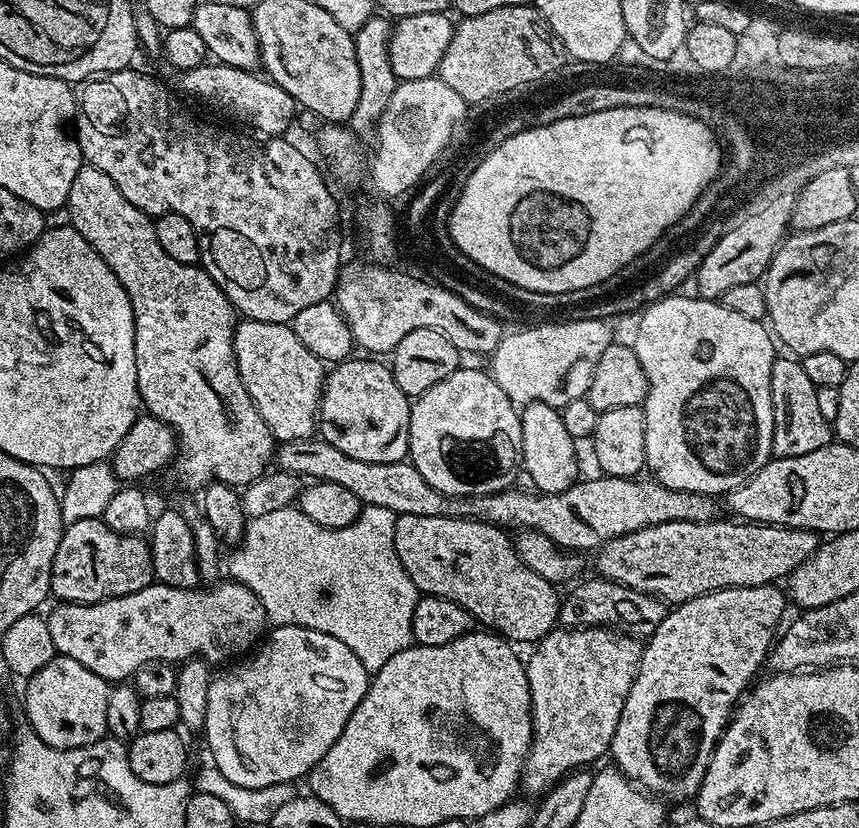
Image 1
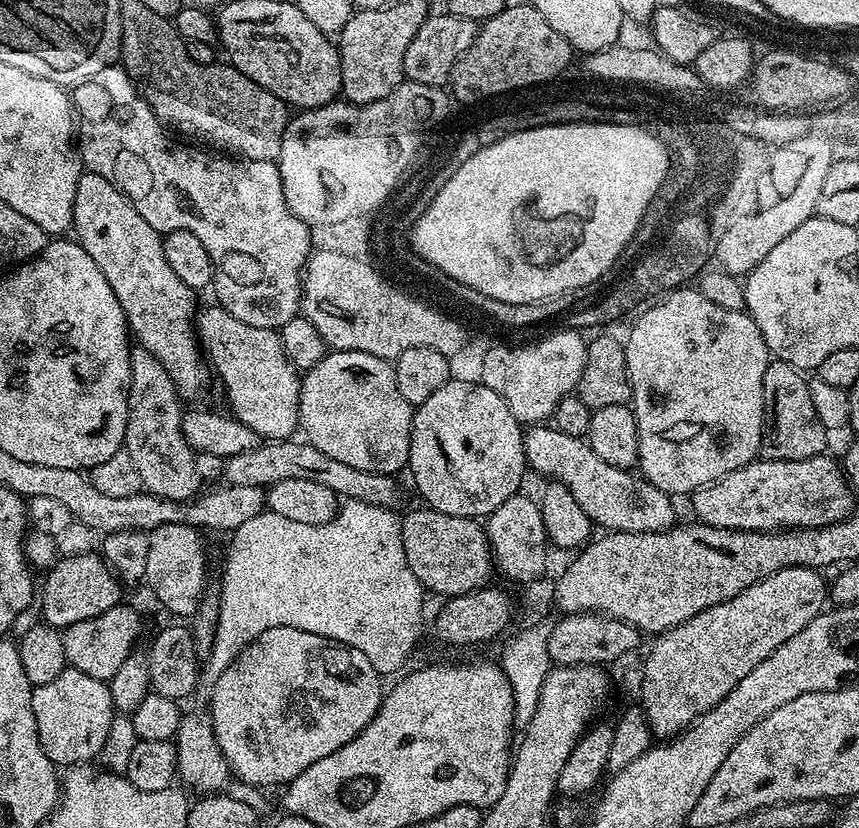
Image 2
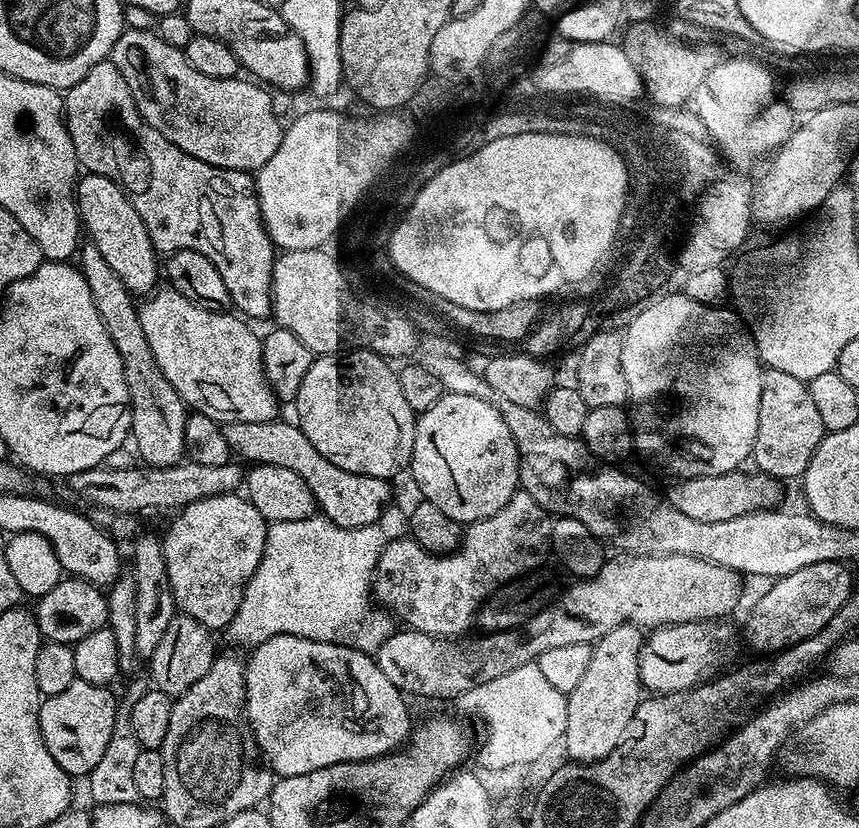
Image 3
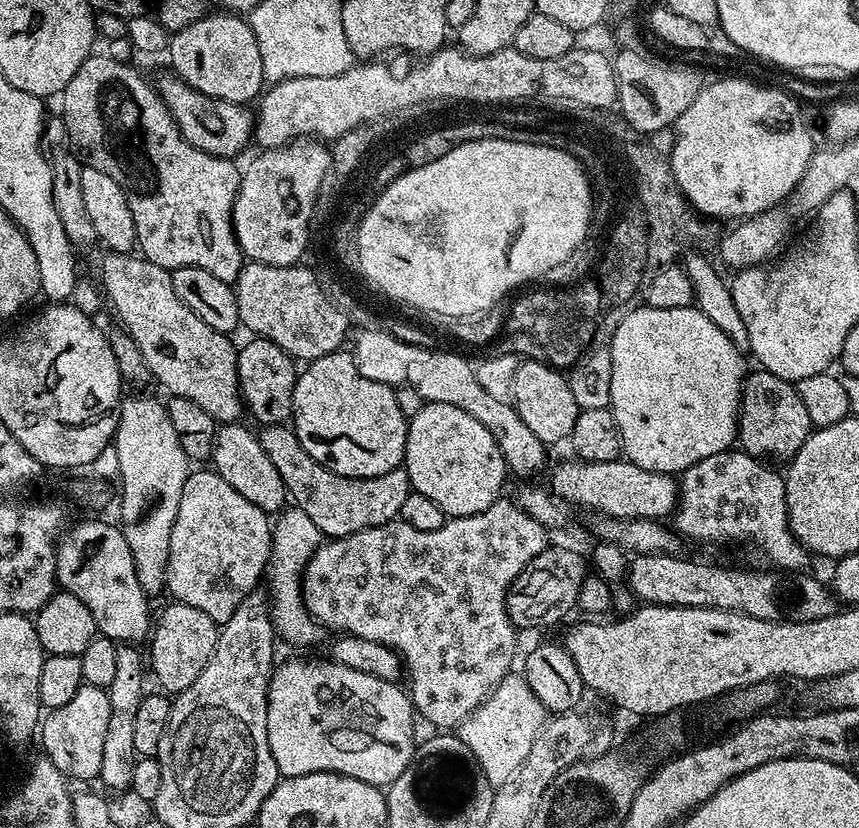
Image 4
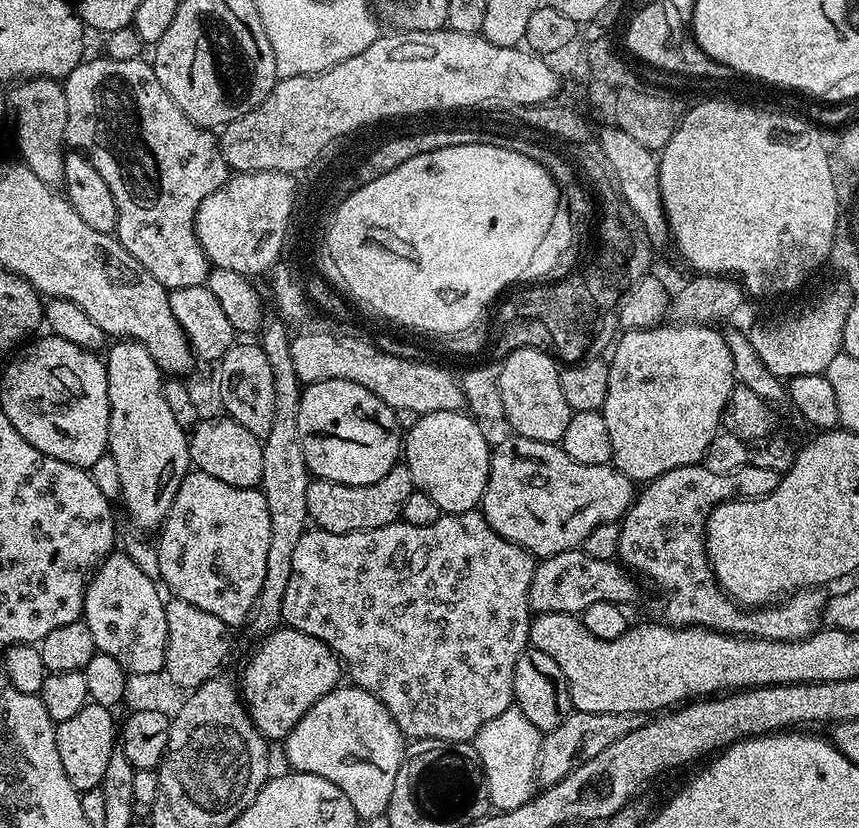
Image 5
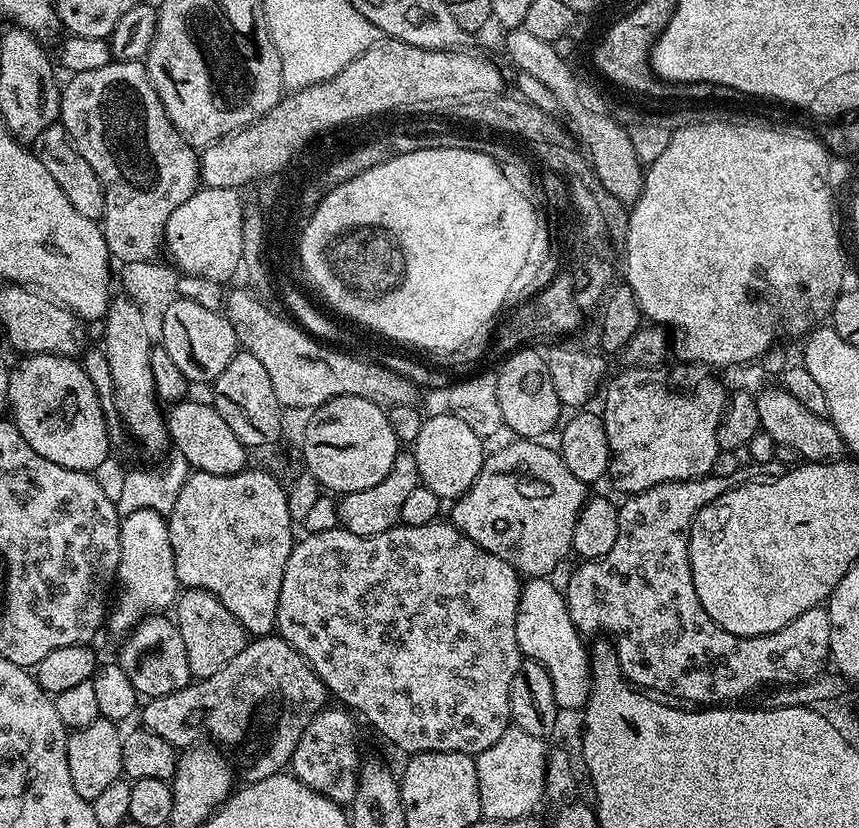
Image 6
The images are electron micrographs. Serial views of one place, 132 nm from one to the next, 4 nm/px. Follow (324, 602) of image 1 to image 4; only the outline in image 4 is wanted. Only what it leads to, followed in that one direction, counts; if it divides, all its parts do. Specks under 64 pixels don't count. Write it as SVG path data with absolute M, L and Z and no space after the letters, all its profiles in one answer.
M288 506L275 517L272 524L272 549L268 555L266 569L266 595L270 601L272 625L275 626L277 637L283 643L285 640L288 644L316 644L326 635L324 625L316 621L304 608L302 591L304 568L321 543L318 526L314 526L314 522L306 518L306 510Z

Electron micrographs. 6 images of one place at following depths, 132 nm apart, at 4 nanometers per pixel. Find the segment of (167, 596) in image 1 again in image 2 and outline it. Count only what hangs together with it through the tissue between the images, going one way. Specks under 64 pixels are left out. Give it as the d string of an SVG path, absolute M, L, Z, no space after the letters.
M127 602L115 604L106 614L86 618L86 622L74 622L63 629L62 646L66 646L68 667L90 674L90 678L108 681L120 669L122 662L137 647L136 639L140 636L140 616Z

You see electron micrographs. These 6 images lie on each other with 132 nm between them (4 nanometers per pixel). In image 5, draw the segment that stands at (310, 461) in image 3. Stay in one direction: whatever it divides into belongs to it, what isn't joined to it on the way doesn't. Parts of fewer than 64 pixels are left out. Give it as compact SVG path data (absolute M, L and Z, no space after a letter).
M397 462L378 482L366 486L350 486L342 482L309 479L306 490L308 519L321 532L350 534L390 526L400 520L402 506L414 491L407 464Z

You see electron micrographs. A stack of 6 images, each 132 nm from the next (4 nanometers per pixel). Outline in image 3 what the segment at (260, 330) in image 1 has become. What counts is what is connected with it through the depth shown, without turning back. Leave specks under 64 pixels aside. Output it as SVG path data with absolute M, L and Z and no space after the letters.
M170 286L157 287L144 299L139 301L138 313L146 342L150 342L150 350L154 354L154 362L158 362L166 382L174 386L174 390L192 412L206 414L206 418L216 421L220 426L234 422L266 422L277 419L278 401L262 370L261 337L258 332L256 336L252 329L255 327L247 319L231 311L202 310L202 306L194 306L190 298L182 298L182 294L178 294L178 290Z

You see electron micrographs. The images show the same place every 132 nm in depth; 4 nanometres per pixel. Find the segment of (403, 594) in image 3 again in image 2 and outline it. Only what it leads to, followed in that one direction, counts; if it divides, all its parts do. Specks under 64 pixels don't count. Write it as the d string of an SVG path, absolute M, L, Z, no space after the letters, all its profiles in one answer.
M517 494L506 498L498 510L494 510L486 518L488 545L492 547L492 558L495 567L504 576L512 580L529 582L545 575L544 567L548 564L548 548L550 541L546 534L546 526L542 522L540 505L525 494Z

